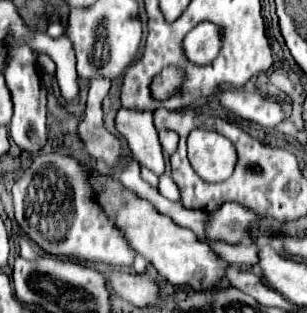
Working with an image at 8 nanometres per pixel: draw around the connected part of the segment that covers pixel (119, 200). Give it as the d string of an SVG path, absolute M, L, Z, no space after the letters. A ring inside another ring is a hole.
M97 172L97 178L93 178L91 184L97 190L97 202L115 218L129 244L147 258L165 280L171 284L187 284L195 290L211 290L225 278L225 272L231 266L227 260L215 254L213 248L207 242L201 242L191 230L177 226L167 214L157 212L147 200L135 196L135 192L127 190L117 178Z

